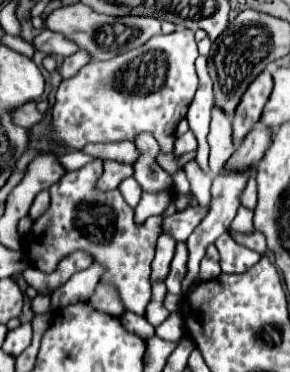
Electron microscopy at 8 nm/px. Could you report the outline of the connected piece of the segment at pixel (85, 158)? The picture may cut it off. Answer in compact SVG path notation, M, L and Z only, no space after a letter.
M68 151L64 155L60 155L60 161L66 163L66 171L74 171L74 169L80 169L84 163L92 161L94 157L90 155L84 155L82 151Z

